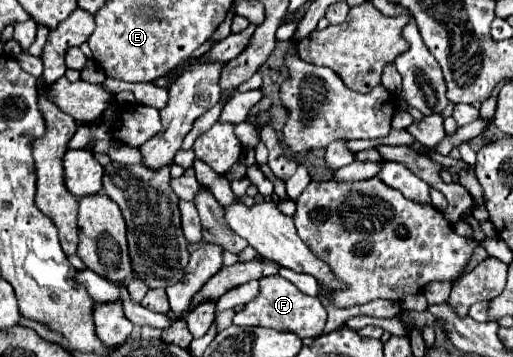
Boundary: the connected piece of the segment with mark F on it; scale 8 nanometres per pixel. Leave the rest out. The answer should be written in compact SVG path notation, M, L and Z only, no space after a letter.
M270 275L259 280L259 295L246 305L244 311L238 311L234 315L234 325L248 327L272 327L278 331L294 331L296 335L304 337L318 337L324 331L324 325L328 321L326 309L320 303L318 297L304 295L296 285L282 279L280 275Z

